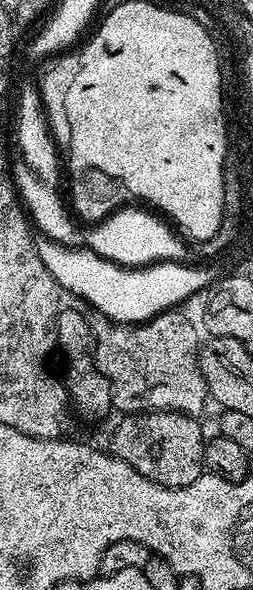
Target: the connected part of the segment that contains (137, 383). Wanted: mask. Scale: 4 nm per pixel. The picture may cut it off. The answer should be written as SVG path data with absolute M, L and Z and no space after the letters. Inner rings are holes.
M181 310L160 312L144 322L118 322L97 314L91 327L93 361L111 386L118 413L181 412L200 417L210 399L209 389L201 373L197 332Z

